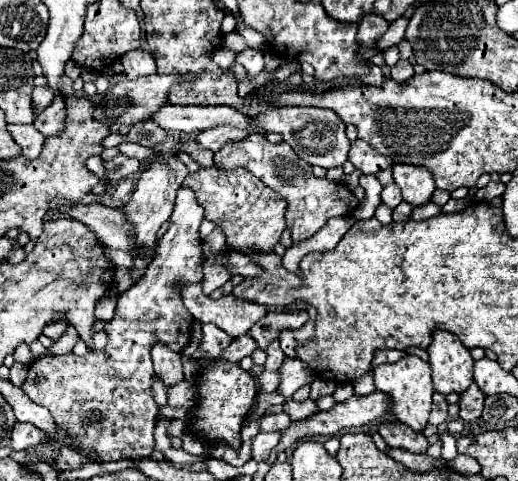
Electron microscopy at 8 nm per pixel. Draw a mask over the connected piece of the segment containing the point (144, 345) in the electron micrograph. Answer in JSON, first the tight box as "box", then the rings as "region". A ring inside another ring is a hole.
{"box":[23,186,203,462],"region":[[[181,186],[175,198],[171,226],[159,240],[153,262],[147,266],[139,282],[119,296],[115,316],[111,322],[105,324],[109,344],[101,352],[87,352],[85,356],[47,354],[43,358],[33,360],[29,366],[29,376],[23,384],[25,394],[35,404],[45,406],[53,414],[61,430],[69,432],[69,436],[75,438],[81,446],[95,450],[101,462],[143,458],[155,450],[153,430],[155,430],[155,418],[159,414],[159,408],[151,396],[151,378],[153,378],[151,348],[153,348],[153,342],[165,342],[165,346],[169,346],[173,352],[181,352],[191,340],[193,316],[183,306],[177,284],[195,284],[203,280],[203,272],[201,272],[203,256],[201,256],[201,236],[199,236],[201,220],[203,220],[203,206],[197,204],[197,198],[193,190],[189,190],[189,186]]]}

